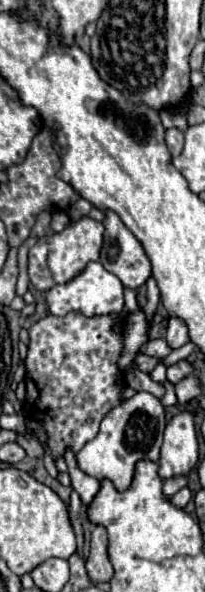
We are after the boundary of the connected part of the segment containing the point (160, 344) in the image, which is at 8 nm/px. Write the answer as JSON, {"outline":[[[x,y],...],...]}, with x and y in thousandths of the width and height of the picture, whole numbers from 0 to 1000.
{"outline":[[[727,574],[707,584],[688,584],[688,595],[756,605],[805,605],[834,595],[834,588],[815,584],[805,574]]]}

